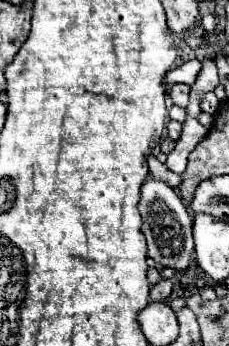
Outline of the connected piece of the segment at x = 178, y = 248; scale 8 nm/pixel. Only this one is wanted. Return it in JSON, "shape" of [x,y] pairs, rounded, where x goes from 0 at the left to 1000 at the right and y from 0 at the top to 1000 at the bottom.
{"shape":[[[642,514],[616,538],[607,613],[624,630],[624,676],[642,688],[642,740],[659,740],[686,763],[703,763],[721,775],[808,780],[825,769],[825,757],[852,751],[843,682],[834,682],[843,630],[817,613],[817,595],[790,584],[782,561],[721,526]]]}

